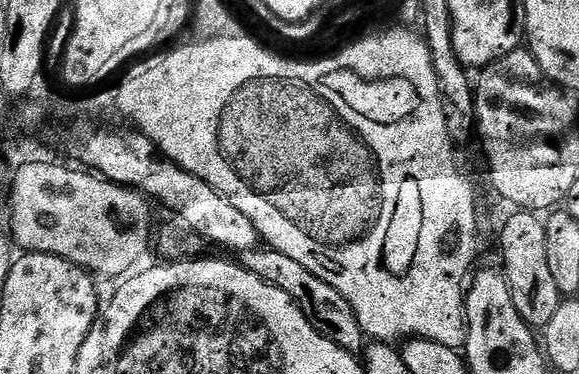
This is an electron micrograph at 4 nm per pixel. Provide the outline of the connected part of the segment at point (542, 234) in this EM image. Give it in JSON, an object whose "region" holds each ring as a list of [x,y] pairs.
{"region":[[[516,210],[513,216],[500,228],[500,256],[504,259],[502,271],[508,279],[510,294],[518,314],[533,330],[543,330],[546,322],[558,310],[561,302],[558,285],[550,271],[550,262],[546,251],[546,226],[544,220],[535,212]]]}

